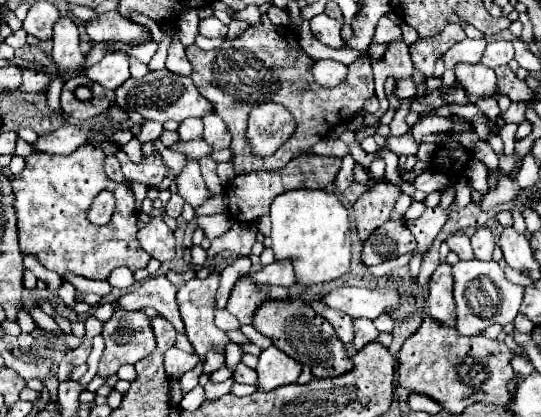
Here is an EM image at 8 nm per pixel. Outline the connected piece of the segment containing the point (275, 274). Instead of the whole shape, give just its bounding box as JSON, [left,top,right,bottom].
[252,259,296,287]

